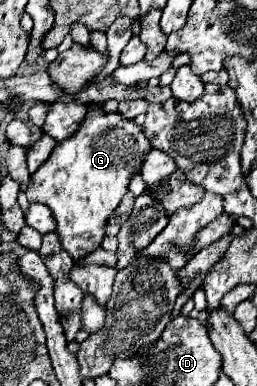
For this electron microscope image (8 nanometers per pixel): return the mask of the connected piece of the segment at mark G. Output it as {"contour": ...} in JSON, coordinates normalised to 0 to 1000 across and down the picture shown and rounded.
{"contour":[[[350,267],[304,345],[218,370],[187,417],[117,459],[109,521],[171,526],[202,541],[226,578],[218,604],[280,671],[304,676],[389,640],[412,562],[490,505],[506,459],[545,443],[584,386],[591,376],[545,324],[467,293],[412,293],[381,267]]]}

